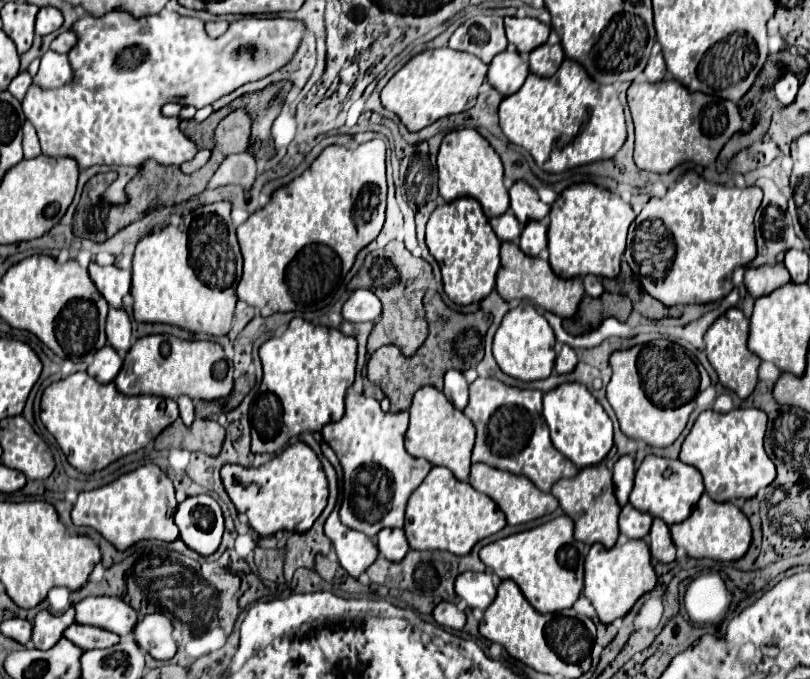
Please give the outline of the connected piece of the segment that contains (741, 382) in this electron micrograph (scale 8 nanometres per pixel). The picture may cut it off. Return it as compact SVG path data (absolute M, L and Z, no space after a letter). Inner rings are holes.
M731 308L723 316L719 316L705 334L707 360L715 368L717 376L719 376L719 382L725 388L733 390L741 400L747 398L755 390L755 386L757 386L757 368L761 364L759 356L755 356L747 348L747 334L749 334L749 320L743 316L743 312L739 308Z

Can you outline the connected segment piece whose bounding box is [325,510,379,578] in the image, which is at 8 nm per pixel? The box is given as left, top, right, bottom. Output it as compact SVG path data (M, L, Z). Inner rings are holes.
M337 510L329 514L325 522L325 534L337 552L341 568L353 578L365 572L379 556L379 550L369 536L341 524Z

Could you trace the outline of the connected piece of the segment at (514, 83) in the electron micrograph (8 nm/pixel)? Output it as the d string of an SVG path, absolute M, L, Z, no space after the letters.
M505 50L497 54L487 70L487 82L499 90L501 96L511 96L515 94L525 78L529 76L529 64L527 60L515 52L515 50Z

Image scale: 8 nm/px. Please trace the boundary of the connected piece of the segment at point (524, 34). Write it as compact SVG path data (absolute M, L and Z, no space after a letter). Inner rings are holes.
M505 18L505 34L521 54L529 54L547 42L551 28L535 18Z

